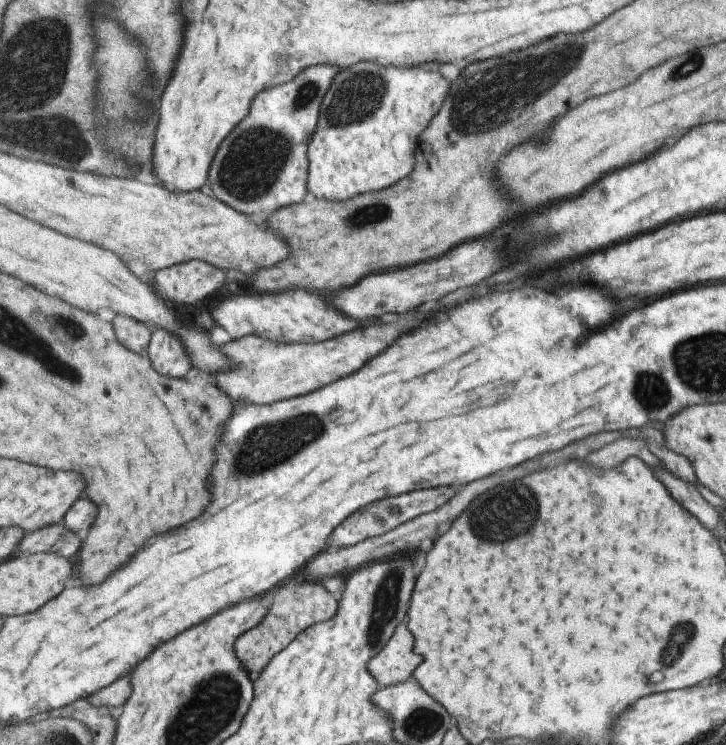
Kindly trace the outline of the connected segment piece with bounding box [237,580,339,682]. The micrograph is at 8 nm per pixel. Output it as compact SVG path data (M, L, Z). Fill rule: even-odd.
M305 580L301 584L281 588L273 600L275 600L275 608L271 608L271 612L263 620L263 624L249 630L247 634L241 636L241 640L237 640L237 656L241 656L241 662L245 664L247 672L251 674L251 678L255 682L261 676L261 672L265 670L265 666L281 650L285 650L297 636L301 636L303 630L307 632L307 628L311 624L329 622L339 612L339 598L335 594L331 594L321 582L315 582L315 580Z

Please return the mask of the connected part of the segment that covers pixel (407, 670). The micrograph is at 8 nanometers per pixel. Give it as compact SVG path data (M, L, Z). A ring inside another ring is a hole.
M401 624L385 650L369 662L369 672L377 678L381 688L403 684L415 676L415 670L421 666L423 656L415 654L413 646L415 640L411 630L407 628L407 624Z

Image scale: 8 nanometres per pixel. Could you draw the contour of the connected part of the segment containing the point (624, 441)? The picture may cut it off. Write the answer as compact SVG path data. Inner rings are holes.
M621 438L615 440L607 446L603 446L597 452L591 452L589 456L585 456L585 462L589 462L591 466L601 466L601 468L613 468L617 464L623 464L629 458L639 458L643 460L643 464L647 464L653 472L665 472L665 466L661 460L657 460L647 444L643 440L629 440L629 438Z

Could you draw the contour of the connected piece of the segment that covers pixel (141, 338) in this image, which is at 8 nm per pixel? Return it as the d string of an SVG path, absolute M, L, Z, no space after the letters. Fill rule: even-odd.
M115 316L113 324L115 324L117 338L121 340L123 346L127 346L131 352L147 354L153 340L153 332L143 322L131 316Z

